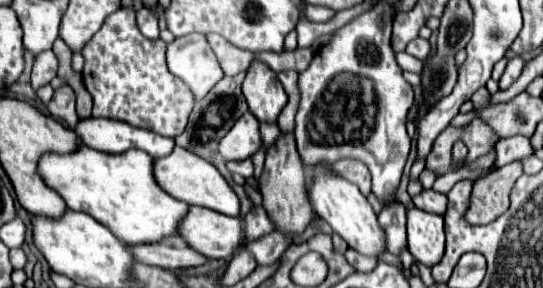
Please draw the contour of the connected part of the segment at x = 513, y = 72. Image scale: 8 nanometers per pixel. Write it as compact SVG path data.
M514 56L510 62L508 62L508 66L506 66L506 70L504 70L504 74L502 74L502 78L500 78L500 90L506 90L514 80L518 80L518 76L520 76L520 72L522 72L522 68L524 68L524 62L522 62L522 58L518 58L518 56Z

